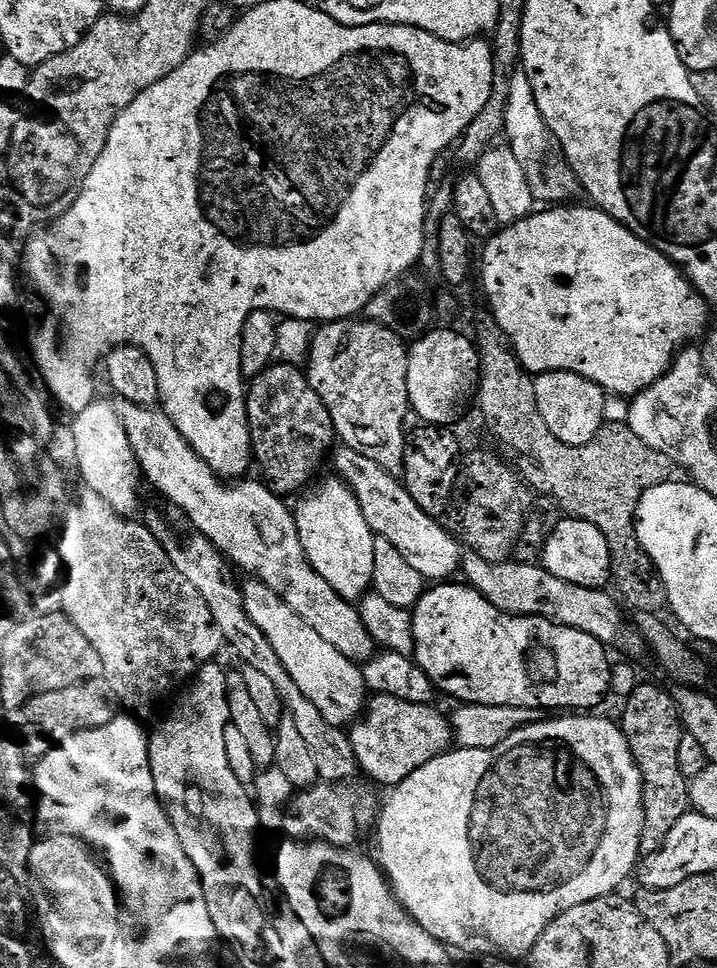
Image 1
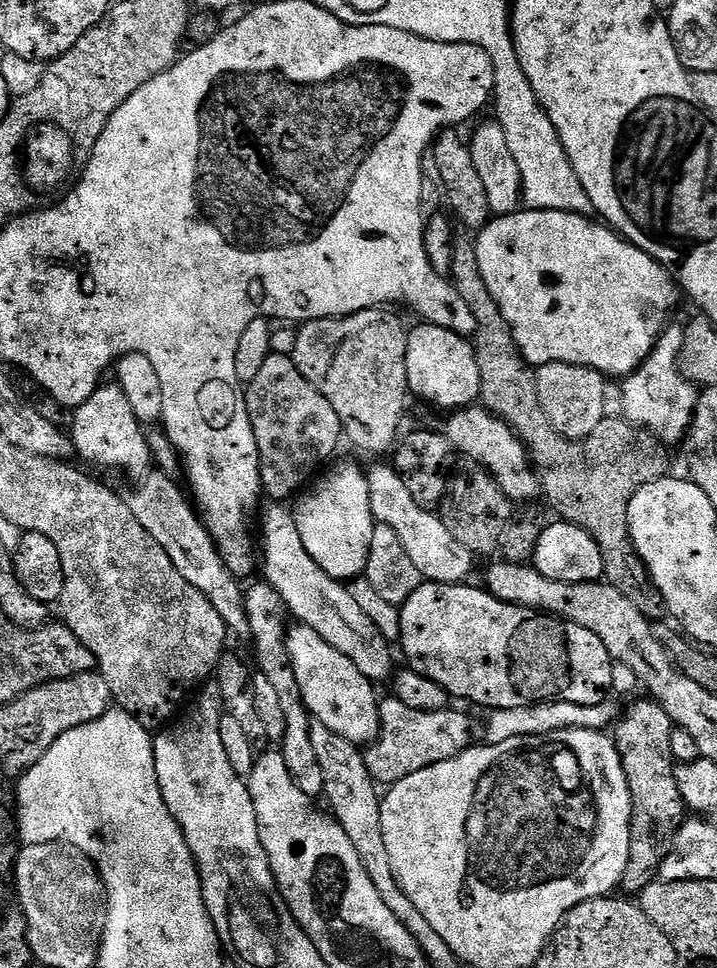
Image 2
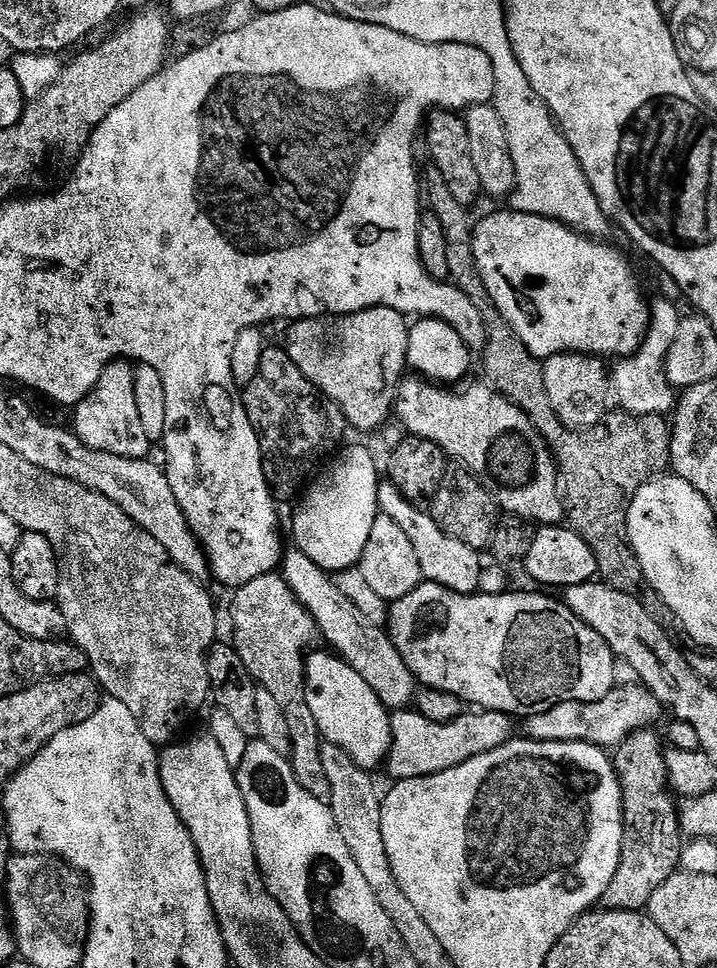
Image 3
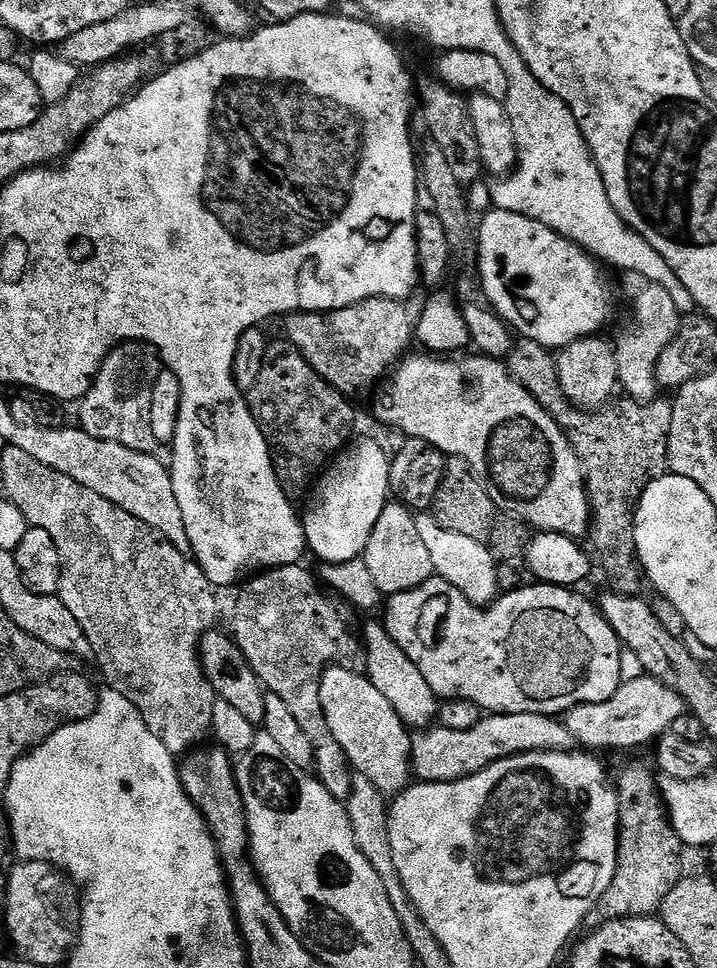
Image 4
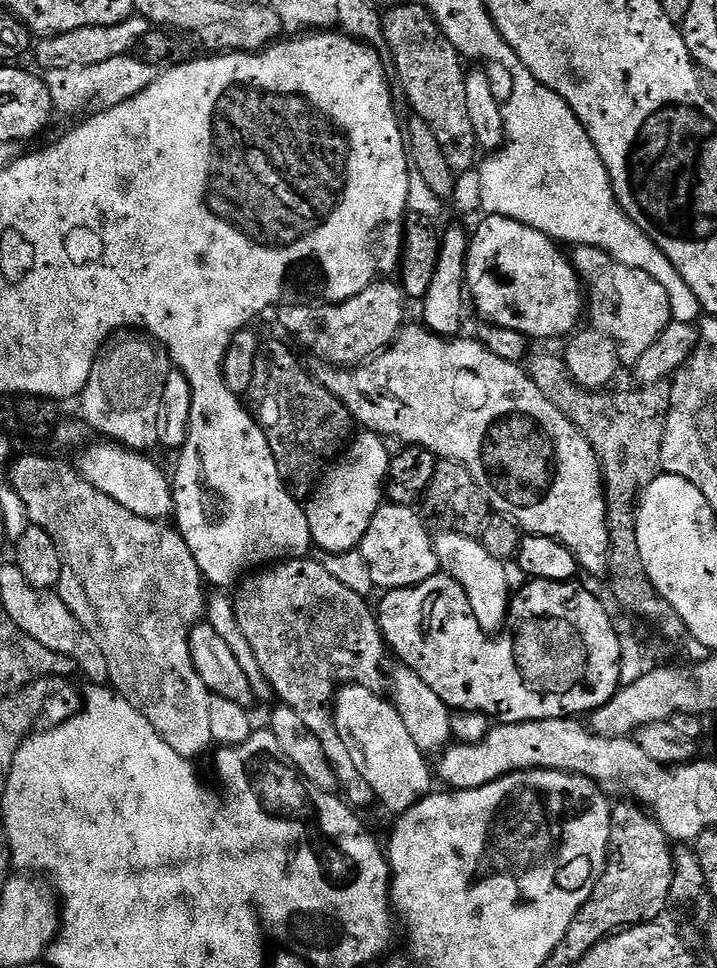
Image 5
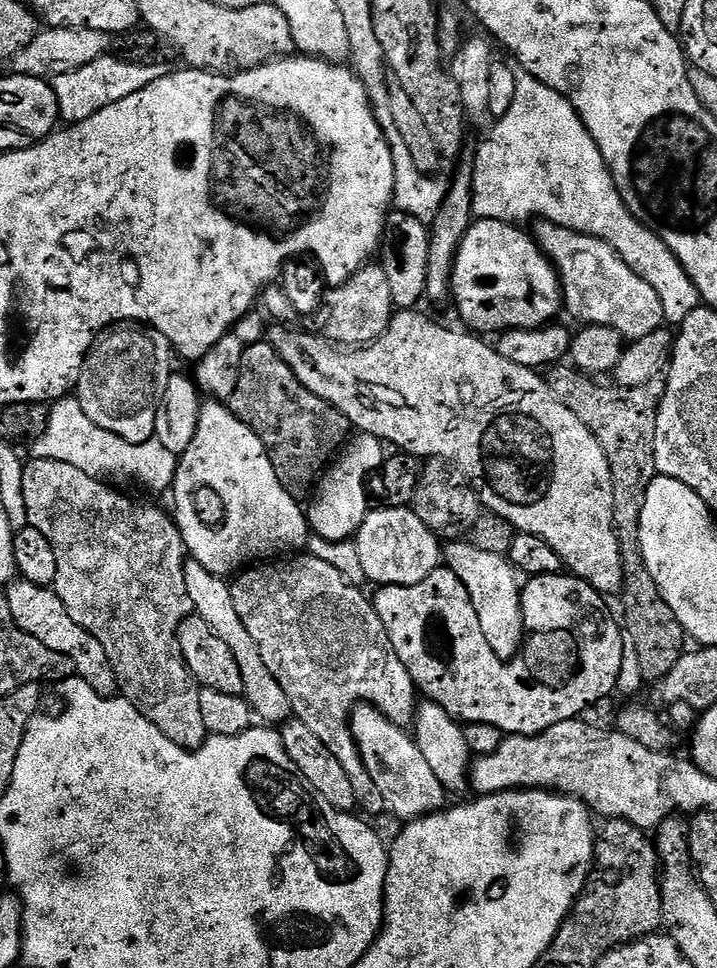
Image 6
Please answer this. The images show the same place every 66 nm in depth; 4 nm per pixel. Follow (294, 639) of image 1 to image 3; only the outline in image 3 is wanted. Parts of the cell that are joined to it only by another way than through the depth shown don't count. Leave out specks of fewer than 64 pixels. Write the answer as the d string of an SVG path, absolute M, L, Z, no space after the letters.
M313 651L304 665L306 682L307 715L316 723L315 731L324 735L329 744L336 744L346 750L360 768L376 770L387 761L393 746L392 718L389 709L366 686L362 674L354 670L339 655L328 652Z

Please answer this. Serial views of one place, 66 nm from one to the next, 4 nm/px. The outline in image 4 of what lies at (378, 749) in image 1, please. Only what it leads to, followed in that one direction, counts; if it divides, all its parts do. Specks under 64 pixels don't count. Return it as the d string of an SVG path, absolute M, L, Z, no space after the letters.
M495 714L485 715L468 730L446 730L439 726L420 730L412 736L412 776L425 784L461 780L463 776L474 774L507 756L517 756L520 752L567 752L573 747L572 735L559 719L542 714Z

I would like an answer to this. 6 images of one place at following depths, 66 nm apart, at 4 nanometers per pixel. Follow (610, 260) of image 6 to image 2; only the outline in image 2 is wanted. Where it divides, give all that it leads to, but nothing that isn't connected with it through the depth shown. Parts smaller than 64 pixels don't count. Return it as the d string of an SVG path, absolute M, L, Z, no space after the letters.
M669 323L644 365L623 381L623 419L651 432L665 446L673 446L679 440L681 443L687 437L692 420L696 417L696 403L700 400L697 385L682 375L680 356L684 353L684 330L683 323Z

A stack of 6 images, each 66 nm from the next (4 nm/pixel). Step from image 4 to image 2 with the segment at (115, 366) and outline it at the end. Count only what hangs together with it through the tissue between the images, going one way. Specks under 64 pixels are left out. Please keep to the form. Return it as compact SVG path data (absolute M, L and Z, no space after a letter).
M101 383L84 401L83 406L75 409L70 429L75 453L100 468L117 468L128 476L143 478L149 475L154 464L145 425L134 414L134 409L119 383L111 383Z

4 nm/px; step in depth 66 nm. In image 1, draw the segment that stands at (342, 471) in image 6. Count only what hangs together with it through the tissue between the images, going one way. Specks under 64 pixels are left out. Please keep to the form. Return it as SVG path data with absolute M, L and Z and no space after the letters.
M317 483L295 501L298 538L310 566L327 582L330 590L342 600L360 602L372 588L377 537L370 530L352 489L347 483L339 483Z

